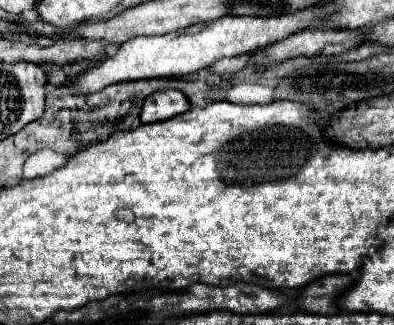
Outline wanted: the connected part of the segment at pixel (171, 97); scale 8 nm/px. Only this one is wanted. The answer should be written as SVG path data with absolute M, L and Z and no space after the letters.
M159 90L145 98L143 110L141 110L141 122L143 124L161 122L177 114L183 114L189 108L191 104L181 90Z

